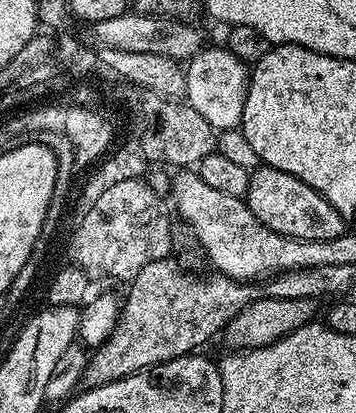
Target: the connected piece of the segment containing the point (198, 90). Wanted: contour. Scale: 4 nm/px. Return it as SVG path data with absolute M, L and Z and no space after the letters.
M204 47L189 61L185 62L186 91L185 104L191 105L196 115L208 119L208 123L216 131L236 129L242 124L244 99L248 84L247 62L236 59L229 49Z

